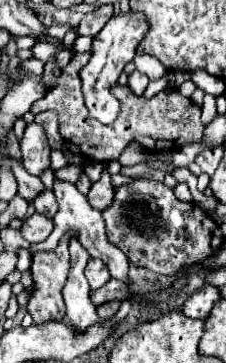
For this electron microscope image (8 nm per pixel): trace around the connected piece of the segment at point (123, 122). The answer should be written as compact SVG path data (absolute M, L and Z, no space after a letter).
M90 51L84 55L74 55L72 61L62 69L62 75L58 77L58 83L54 89L50 89L44 97L32 105L32 113L41 113L47 110L58 113L60 121L60 135L70 141L80 145L80 151L86 159L92 161L114 161L120 157L120 153L126 149L128 143L136 141L138 143L138 131L140 131L140 141L144 147L150 149L150 137L152 137L152 147L158 149L178 149L180 145L188 141L198 141L202 135L202 121L200 121L200 107L194 105L190 99L182 97L176 89L166 89L154 95L152 99L138 99L130 87L122 85L122 89L114 89L114 95L120 99L120 115L110 126L101 125L88 116L87 108L83 108L83 98L77 97L77 73L88 63Z

